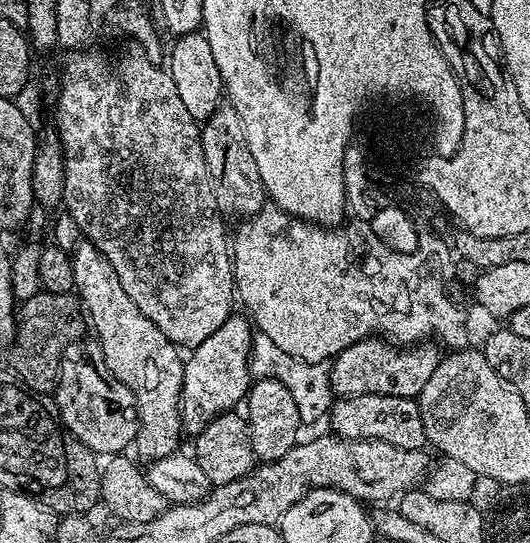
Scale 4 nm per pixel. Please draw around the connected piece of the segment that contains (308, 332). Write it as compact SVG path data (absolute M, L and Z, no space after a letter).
M267 204L253 218L243 221L235 234L233 231L234 289L241 305L242 302L246 305L245 313L252 319L257 333L269 336L283 352L288 352L288 356L296 356L296 360L323 364L329 363L344 348L371 336L381 336L395 344L418 344L439 334L443 347L465 347L466 314L450 296L456 268L442 264L442 270L432 270L432 302L422 300L422 306L396 306L398 248L380 237L374 226L366 222L348 222L333 228L315 226Z

